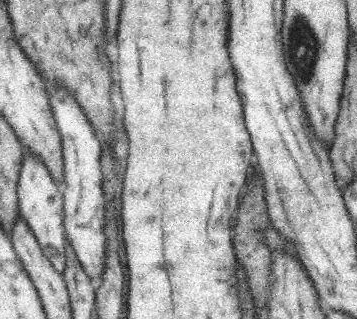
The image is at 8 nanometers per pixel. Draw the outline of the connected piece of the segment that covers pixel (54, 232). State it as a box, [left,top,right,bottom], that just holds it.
[17,151,66,274]

